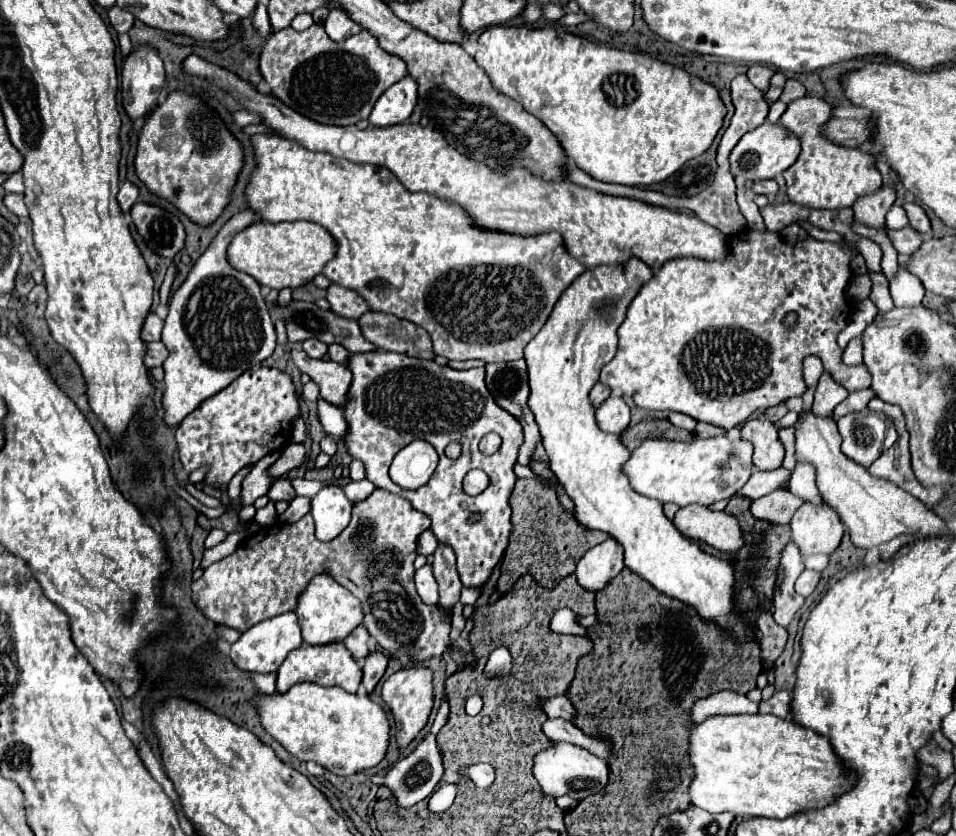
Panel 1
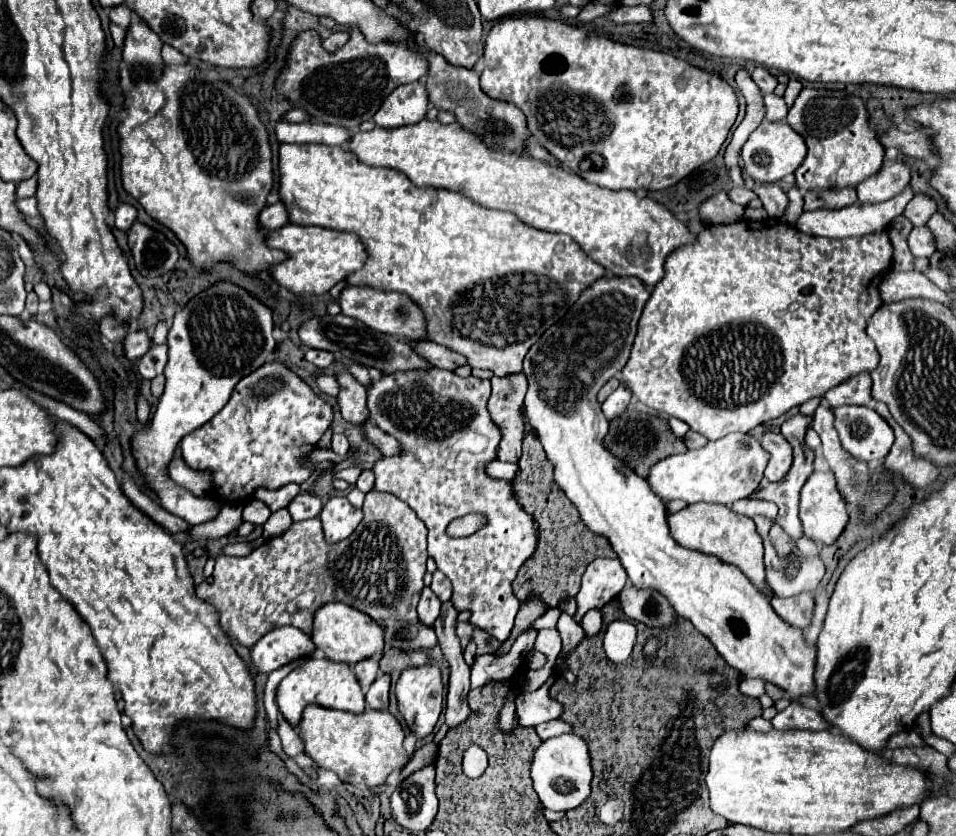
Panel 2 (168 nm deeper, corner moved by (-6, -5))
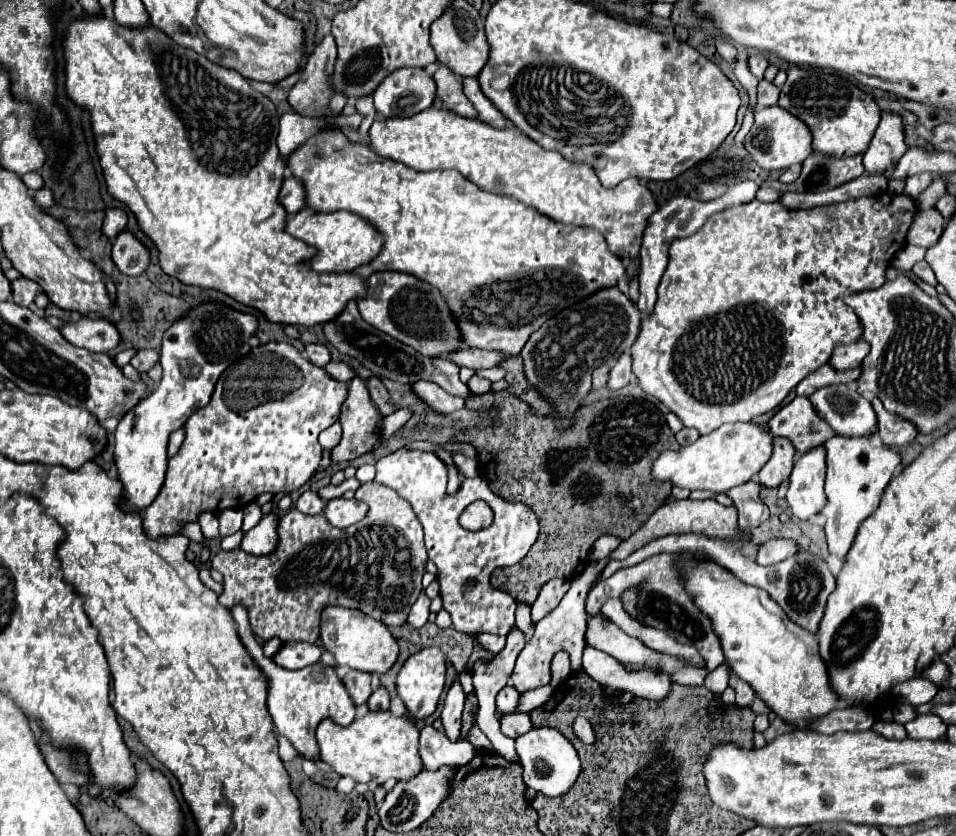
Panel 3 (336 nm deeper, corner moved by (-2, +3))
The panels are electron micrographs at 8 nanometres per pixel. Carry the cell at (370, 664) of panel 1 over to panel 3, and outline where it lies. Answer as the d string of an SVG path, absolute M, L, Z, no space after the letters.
M379 685L379 687L371 693L371 697L369 697L369 701L367 701L367 707L369 707L369 711L389 709L389 693L387 693L387 689L385 689L383 685Z

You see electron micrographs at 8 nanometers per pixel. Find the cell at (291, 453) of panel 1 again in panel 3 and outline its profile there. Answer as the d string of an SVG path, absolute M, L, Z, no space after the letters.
M399 409L399 411L395 411L395 413L387 415L387 417L383 417L381 423L379 423L381 439L387 439L389 435L393 435L393 433L409 419L409 415L411 415L411 413L409 413L407 409Z

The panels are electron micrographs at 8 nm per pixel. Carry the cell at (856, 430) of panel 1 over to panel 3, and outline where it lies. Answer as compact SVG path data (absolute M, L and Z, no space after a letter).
M829 385L815 391L811 403L821 419L843 437L871 437L877 433L877 415L871 403L851 385Z

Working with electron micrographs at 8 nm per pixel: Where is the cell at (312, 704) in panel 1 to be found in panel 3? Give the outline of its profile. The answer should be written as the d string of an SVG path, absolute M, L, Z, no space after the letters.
M369 711L363 717L357 717L351 725L347 727L339 727L335 721L331 719L323 719L323 723L319 723L319 727L315 729L315 737L319 743L319 755L321 759L331 765L339 775L347 775L353 777L357 783L377 783L383 785L389 779L409 779L411 775L419 773L423 769L421 757L417 753L419 747L419 729L415 727L415 723L409 717L395 717L391 711Z

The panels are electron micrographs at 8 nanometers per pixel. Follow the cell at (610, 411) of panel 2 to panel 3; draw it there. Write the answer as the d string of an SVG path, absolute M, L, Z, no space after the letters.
M625 353L625 355L619 357L617 365L611 369L609 381L607 381L607 389L617 391L617 389L629 385L629 381L631 381L631 355Z

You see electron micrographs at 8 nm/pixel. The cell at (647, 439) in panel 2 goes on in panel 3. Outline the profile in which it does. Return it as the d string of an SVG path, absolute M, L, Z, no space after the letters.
M485 393L473 395L465 401L469 409L483 409L499 405L499 421L489 429L473 429L457 435L457 441L469 441L479 451L479 475L487 477L491 489L509 501L527 503L539 519L539 539L531 551L511 567L495 569L491 585L507 591L519 603L535 603L539 587L547 579L575 579L589 565L589 551L601 535L613 535L617 539L629 539L671 495L671 483L655 481L651 475L651 463L667 449L679 449L675 433L669 429L665 415L649 401L635 397L615 397L581 407L575 423L567 431L557 431L553 415L533 415L529 407L511 393Z

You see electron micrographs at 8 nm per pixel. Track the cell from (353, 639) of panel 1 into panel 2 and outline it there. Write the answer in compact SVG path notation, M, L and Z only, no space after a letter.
M369 659L369 661L363 661L363 663L357 663L355 669L353 669L363 693L367 693L367 689L371 687L371 683L377 679L379 675L379 659Z

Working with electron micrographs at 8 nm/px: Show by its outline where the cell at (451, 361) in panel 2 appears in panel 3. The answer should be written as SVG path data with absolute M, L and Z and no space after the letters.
M459 349L455 353L449 355L449 361L453 361L455 365L465 365L465 367L471 367L471 369L481 369L481 367L495 367L499 365L501 361L505 359L503 353L499 351L483 351L483 349Z

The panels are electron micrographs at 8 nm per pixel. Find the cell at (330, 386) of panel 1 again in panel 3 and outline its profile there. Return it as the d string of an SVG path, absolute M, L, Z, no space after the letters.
M355 377L347 383L347 399L341 407L339 423L343 425L343 439L331 451L333 461L349 461L373 449L379 441L377 425L379 425L379 411L373 407L369 391L363 379Z

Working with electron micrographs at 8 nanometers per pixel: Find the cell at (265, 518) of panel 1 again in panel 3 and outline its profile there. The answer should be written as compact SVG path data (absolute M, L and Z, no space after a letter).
M239 530L232 535L223 537L221 539L221 549L225 551L238 549L240 547L243 535L244 533L242 532L242 530Z

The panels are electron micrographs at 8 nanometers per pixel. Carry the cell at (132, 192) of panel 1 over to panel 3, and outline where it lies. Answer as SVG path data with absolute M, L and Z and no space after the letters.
M111 207L107 209L107 215L105 215L105 221L103 221L103 233L109 237L109 239L115 239L127 225L127 213L119 207Z

